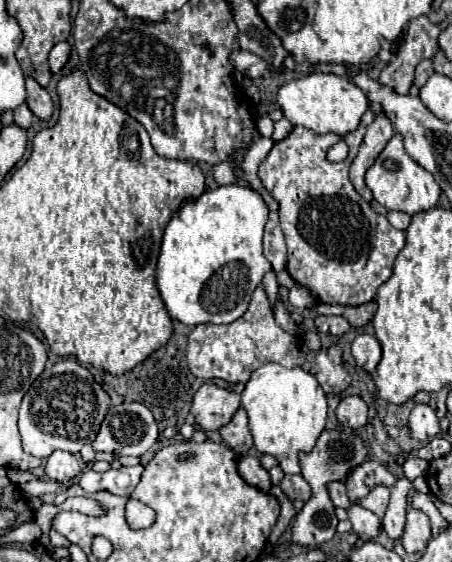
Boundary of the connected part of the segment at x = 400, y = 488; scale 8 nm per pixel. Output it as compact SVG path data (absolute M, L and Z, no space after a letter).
M420 476L413 481L401 478L391 486L391 502L383 516L383 530L391 540L399 540L403 536L405 514L407 514L407 494L411 489L425 494L430 492L425 476Z

